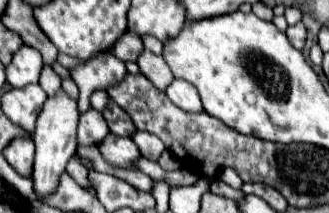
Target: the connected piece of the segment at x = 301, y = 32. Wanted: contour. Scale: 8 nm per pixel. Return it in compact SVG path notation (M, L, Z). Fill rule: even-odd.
M299 22L299 24L295 24L295 26L289 26L285 34L287 34L289 42L291 42L297 50L303 50L305 38L307 38L307 28L303 26L303 22Z

